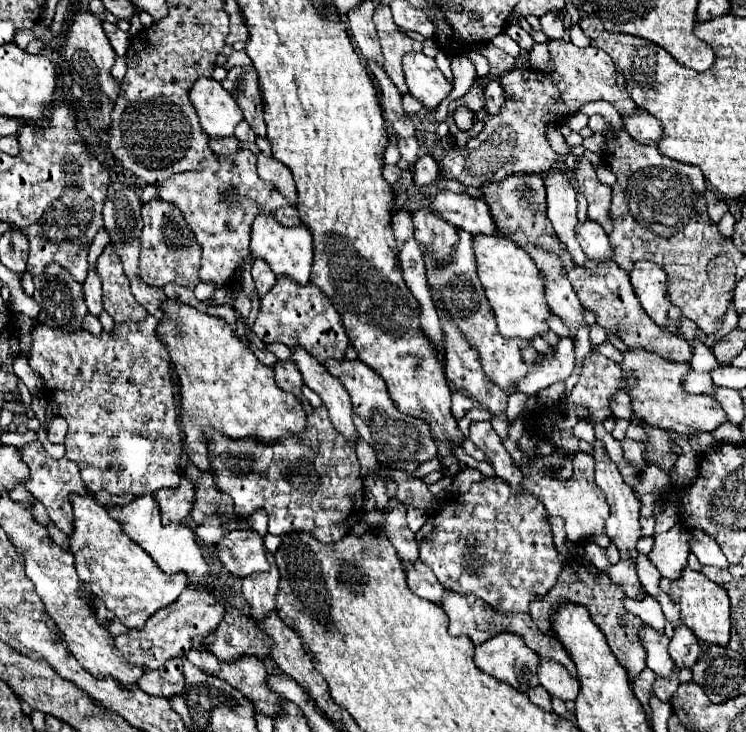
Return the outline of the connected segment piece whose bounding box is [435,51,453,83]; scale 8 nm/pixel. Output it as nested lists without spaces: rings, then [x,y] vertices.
[[[439,51],[435,57],[437,67],[441,69],[441,73],[447,77],[447,81],[453,81],[453,73],[451,73],[451,57],[445,51]]]

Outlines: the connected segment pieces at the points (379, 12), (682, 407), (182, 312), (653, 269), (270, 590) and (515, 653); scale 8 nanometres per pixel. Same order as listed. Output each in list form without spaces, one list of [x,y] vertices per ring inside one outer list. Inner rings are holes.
[[[385,5],[375,7],[373,21],[377,25],[377,37],[381,43],[385,71],[393,79],[393,83],[399,87],[399,91],[407,93],[407,85],[405,85],[405,77],[403,77],[403,69],[401,69],[401,55],[411,53],[411,51],[421,51],[419,43],[407,39],[407,35],[395,27],[395,23],[391,19],[391,11]]]
[[[627,349],[623,353],[623,361],[619,363],[623,369],[623,379],[629,379],[631,373],[635,375],[635,385],[629,389],[631,395],[631,407],[637,417],[641,417],[645,423],[661,429],[673,429],[681,435],[687,435],[689,431],[713,431],[721,423],[725,423],[725,411],[709,397],[709,395],[689,395],[681,387],[681,377],[689,373],[687,363],[673,363],[667,361],[655,353],[643,351],[643,349]]]
[[[167,299],[163,303],[163,319],[157,325],[157,339],[161,339],[171,355],[171,365],[175,367],[179,387],[181,387],[181,413],[179,423],[181,431],[185,435],[185,453],[187,457],[201,469],[207,471],[209,459],[207,459],[207,443],[203,431],[207,427],[223,431],[225,435],[233,439],[257,435],[265,443],[273,443],[285,433],[303,433],[307,425],[307,413],[303,411],[301,403],[287,391],[279,389],[275,383],[275,371],[273,367],[263,365],[253,351],[235,335],[235,331],[229,327],[229,323],[221,317],[201,313],[191,305],[181,303],[179,299]]]
[[[639,261],[639,263],[635,263],[635,267],[633,267],[633,271],[629,273],[629,277],[631,277],[631,285],[633,285],[633,289],[635,289],[635,295],[637,295],[637,299],[641,301],[641,307],[645,309],[645,313],[659,325],[659,327],[663,327],[665,323],[667,323],[667,311],[669,311],[669,299],[665,297],[665,293],[667,293],[667,275],[665,275],[665,271],[661,269],[661,267],[657,267],[655,263],[651,263],[651,261]]]
[[[268,554],[270,569],[267,573],[253,573],[243,579],[243,595],[251,607],[251,617],[261,621],[269,611],[275,611],[275,595],[279,585],[279,571],[273,554]]]
[[[511,633],[497,635],[475,649],[475,665],[483,673],[523,693],[539,685],[537,661],[539,655]]]

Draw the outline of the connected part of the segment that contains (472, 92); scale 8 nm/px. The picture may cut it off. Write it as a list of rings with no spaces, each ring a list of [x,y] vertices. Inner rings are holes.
[[[475,77],[475,83],[471,85],[471,89],[457,101],[459,105],[467,105],[475,111],[481,111],[485,107],[485,99],[483,99],[483,77]]]

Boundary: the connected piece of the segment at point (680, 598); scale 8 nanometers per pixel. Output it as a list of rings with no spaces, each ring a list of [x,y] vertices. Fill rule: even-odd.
[[[689,567],[681,573],[681,579],[669,581],[661,579],[661,591],[665,591],[673,601],[681,605],[681,621],[697,635],[699,641],[707,641],[713,645],[725,647],[729,643],[729,595],[725,589],[713,581],[709,581],[703,573],[691,571]]]

